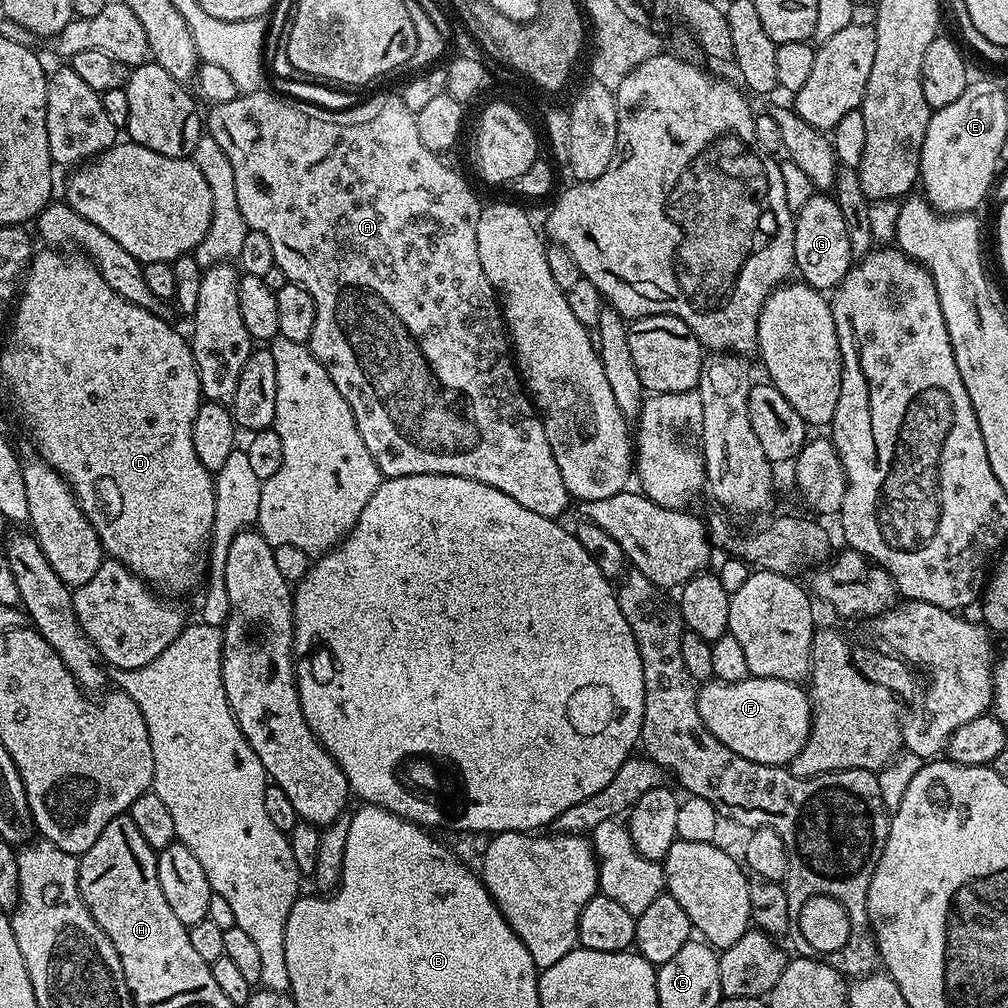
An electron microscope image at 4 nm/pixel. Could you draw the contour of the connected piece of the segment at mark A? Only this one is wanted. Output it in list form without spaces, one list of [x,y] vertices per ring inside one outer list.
[[[268,91],[246,92],[225,104],[212,104],[206,112],[206,132],[214,138],[214,142],[218,142],[218,146],[222,146],[222,154],[226,154],[226,158],[230,158],[230,166],[234,166],[238,210],[242,210],[242,218],[249,229],[266,234],[274,250],[276,267],[286,274],[289,282],[301,284],[310,298],[314,298],[316,313],[314,330],[307,342],[308,349],[318,362],[322,362],[322,366],[326,366],[326,374],[330,374],[330,382],[338,386],[338,394],[346,398],[354,414],[354,422],[358,422],[358,434],[362,434],[362,442],[366,442],[366,450],[370,450],[370,458],[374,458],[381,477],[410,474],[461,476],[474,482],[486,482],[486,486],[494,486],[494,490],[510,494],[514,502],[526,506],[526,510],[534,510],[534,514],[563,517],[570,503],[566,482],[562,482],[562,470],[558,470],[558,462],[554,462],[544,421],[514,363],[498,293],[492,287],[490,278],[486,278],[486,270],[482,270],[482,258],[478,258],[478,218],[482,201],[454,169],[447,168],[440,161],[443,159],[437,153],[422,146],[422,138],[418,138],[416,114],[406,106],[403,95],[381,91],[367,100],[361,100],[355,108],[337,110],[320,108],[317,104],[307,104],[304,100]]]

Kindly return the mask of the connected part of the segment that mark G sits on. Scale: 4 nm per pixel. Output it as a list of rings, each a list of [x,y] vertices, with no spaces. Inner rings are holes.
[[[813,194],[810,202],[802,206],[794,216],[795,271],[799,279],[819,292],[827,293],[837,288],[851,270],[854,259],[851,254],[849,235],[846,234],[845,219],[836,201],[828,194]]]

